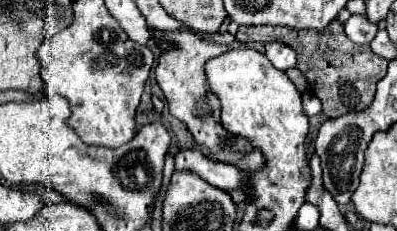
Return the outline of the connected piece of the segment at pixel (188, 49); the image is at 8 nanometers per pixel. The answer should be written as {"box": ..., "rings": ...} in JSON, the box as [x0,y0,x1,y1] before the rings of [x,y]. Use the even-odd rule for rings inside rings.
{"box":[152,29,264,171],"rings":[[[152,29],[152,35],[154,35],[156,43],[160,39],[164,39],[170,45],[176,47],[176,49],[160,49],[162,55],[158,57],[158,63],[156,63],[156,69],[154,69],[156,81],[158,81],[160,89],[164,91],[164,95],[166,95],[170,113],[188,127],[188,131],[194,135],[196,143],[200,147],[204,147],[216,161],[232,163],[238,169],[246,169],[246,171],[260,169],[264,165],[262,153],[254,151],[250,141],[226,133],[224,127],[220,125],[220,101],[210,91],[210,87],[206,83],[206,73],[204,73],[206,61],[210,61],[216,55],[226,53],[228,45],[212,43],[212,41],[202,39],[200,35],[196,35],[188,29],[186,31],[158,31],[158,29]]]}

